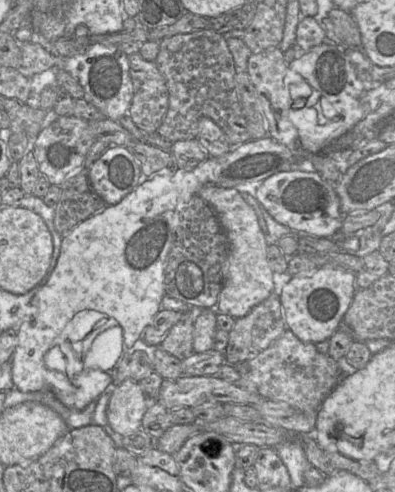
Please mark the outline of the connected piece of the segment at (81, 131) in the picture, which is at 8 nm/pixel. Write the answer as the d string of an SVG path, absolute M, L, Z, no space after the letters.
M73 115L58 116L40 131L34 144L33 151L40 174L44 174L50 184L63 184L71 174L83 166L86 155L95 141L87 120Z

